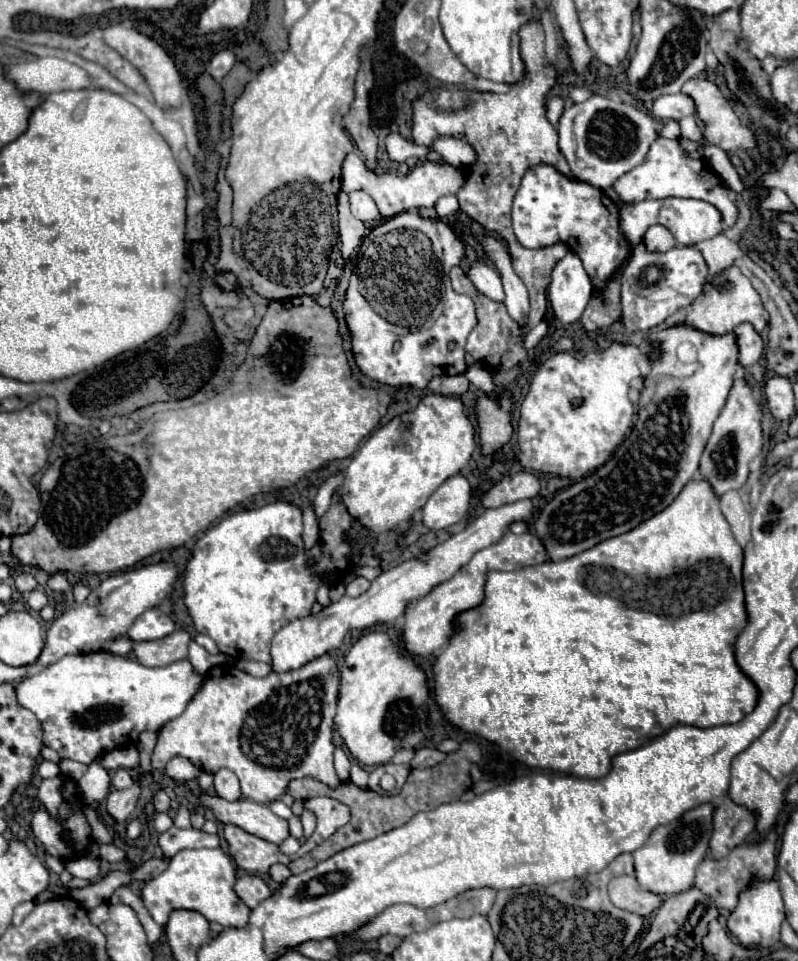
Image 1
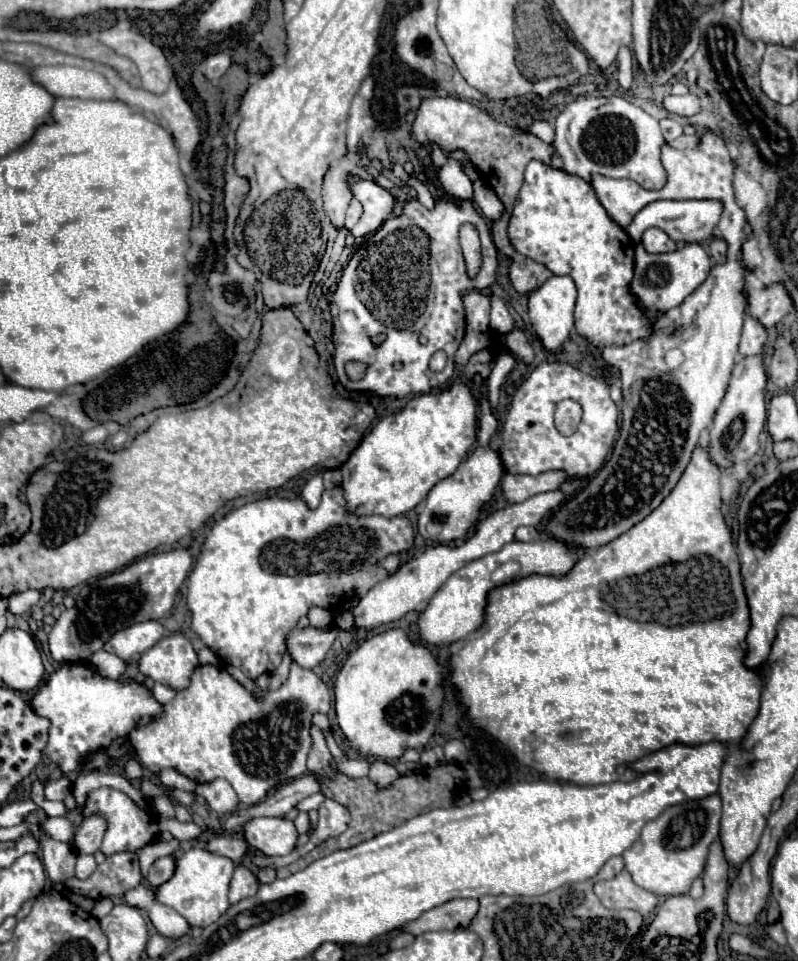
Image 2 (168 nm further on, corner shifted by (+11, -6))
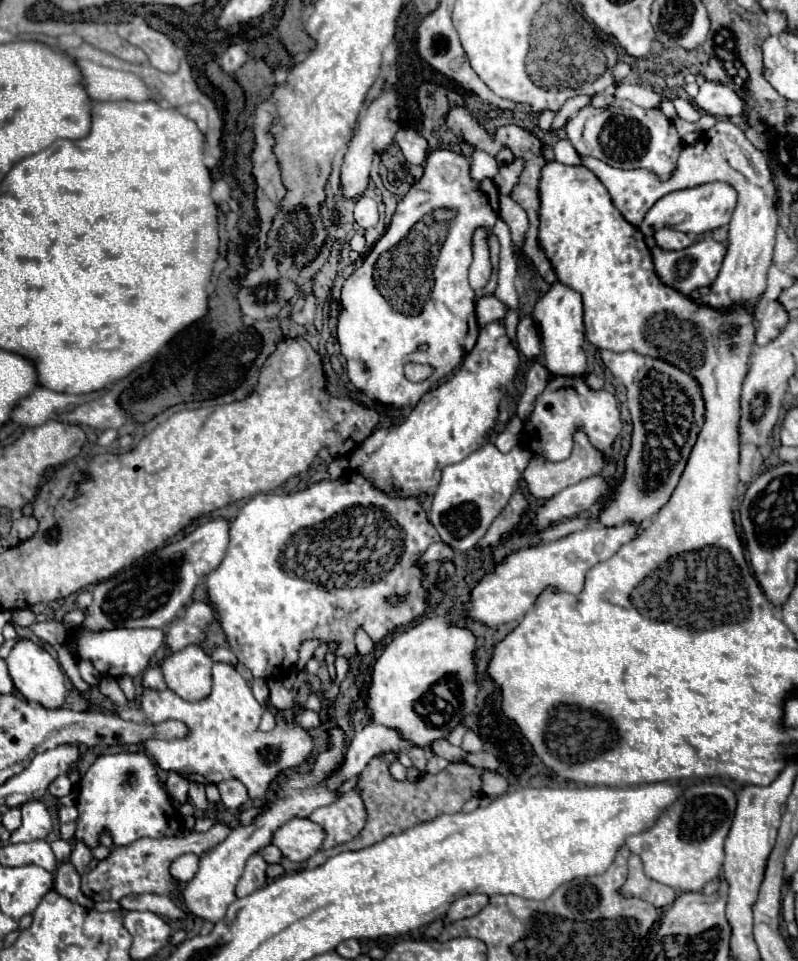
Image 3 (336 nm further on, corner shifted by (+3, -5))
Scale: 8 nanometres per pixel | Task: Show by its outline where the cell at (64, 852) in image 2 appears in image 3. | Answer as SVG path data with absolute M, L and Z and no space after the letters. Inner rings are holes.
M62 863L56 871L54 871L54 889L56 893L60 893L62 897L84 905L88 909L94 907L94 901L90 901L82 891L80 891L80 875L76 873L76 869L72 867L72 863Z

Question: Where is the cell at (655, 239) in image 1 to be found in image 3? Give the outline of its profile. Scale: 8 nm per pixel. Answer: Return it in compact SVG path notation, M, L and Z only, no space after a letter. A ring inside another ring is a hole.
M672 227L658 229L654 233L654 239L656 239L658 247L662 247L662 249L674 249L674 251L676 249L686 249L688 245L692 245L692 241L690 241L690 237L686 233L680 233L680 231L672 229Z

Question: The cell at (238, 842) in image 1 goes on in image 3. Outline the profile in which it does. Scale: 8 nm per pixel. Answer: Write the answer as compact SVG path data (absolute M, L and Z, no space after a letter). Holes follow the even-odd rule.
M350 789L336 803L316 809L310 819L326 829L322 849L332 849L354 839L366 825L366 807L360 797L360 789Z

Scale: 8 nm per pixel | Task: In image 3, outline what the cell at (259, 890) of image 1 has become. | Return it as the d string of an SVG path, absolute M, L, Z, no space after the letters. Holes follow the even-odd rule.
M254 853L246 861L244 875L240 877L240 881L236 885L236 897L246 897L248 893L254 893L256 889L264 887L264 883L266 883L266 867L268 867L268 863L262 859L262 855Z

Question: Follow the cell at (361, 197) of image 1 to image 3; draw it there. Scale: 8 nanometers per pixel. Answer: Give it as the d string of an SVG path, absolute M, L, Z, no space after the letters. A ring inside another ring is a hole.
M362 195L354 207L354 219L360 227L368 229L368 227L374 227L378 223L378 205L372 197L366 197Z

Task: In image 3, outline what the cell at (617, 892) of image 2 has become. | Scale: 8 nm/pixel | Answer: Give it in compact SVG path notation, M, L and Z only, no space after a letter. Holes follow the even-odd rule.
M630 855L630 859L628 859L628 879L622 887L622 893L644 899L644 901L652 903L654 907L672 905L672 901L678 895L676 889L672 889L668 885L660 885L658 881L652 881L650 877L646 877L644 869L642 869L642 861L636 855Z

